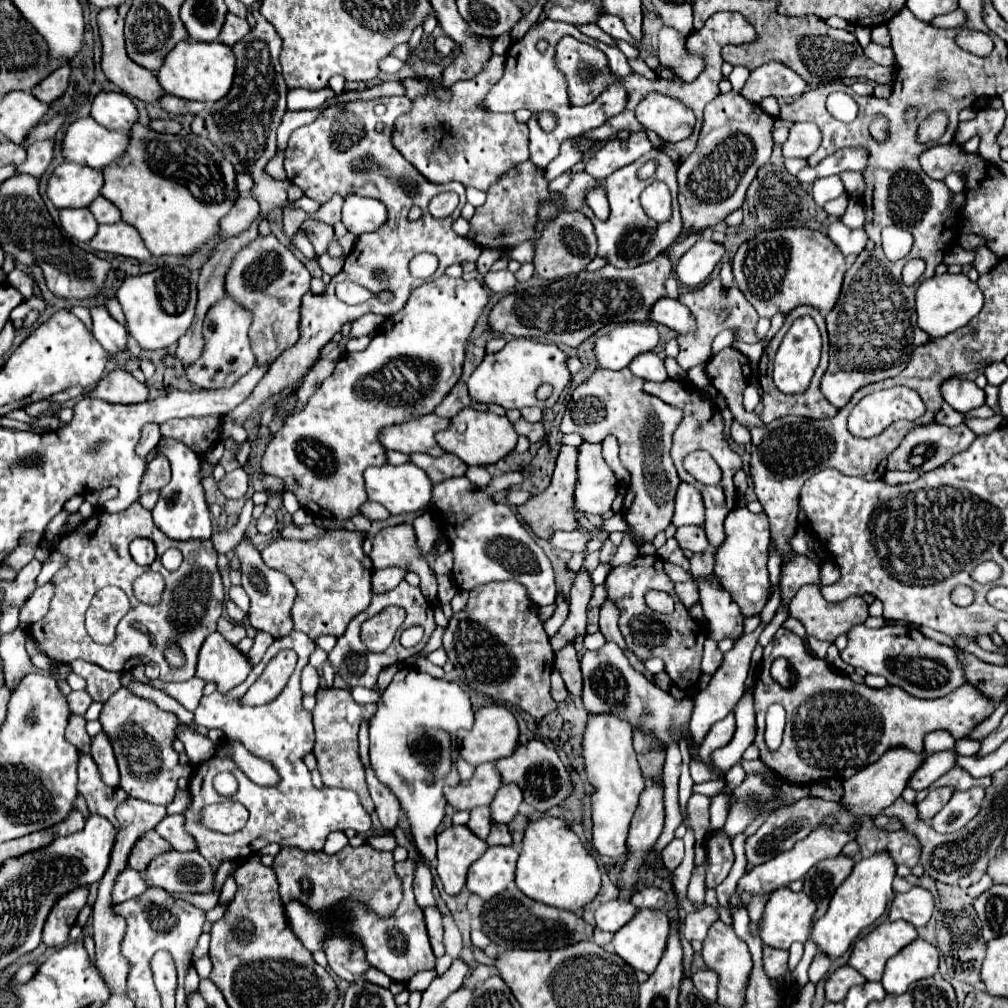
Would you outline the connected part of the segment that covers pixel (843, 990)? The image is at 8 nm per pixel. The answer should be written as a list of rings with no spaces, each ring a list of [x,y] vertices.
[[[844,965],[838,967],[828,979],[826,979],[826,1001],[842,1001],[850,987],[862,985],[866,979],[852,967]]]

